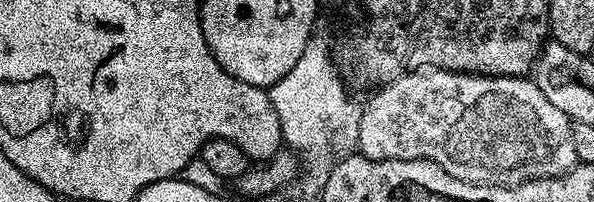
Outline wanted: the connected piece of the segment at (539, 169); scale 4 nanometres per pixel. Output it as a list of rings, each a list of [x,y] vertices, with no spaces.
[[[430,69],[415,73],[407,73],[397,81],[391,81],[389,85],[377,88],[376,93],[360,110],[360,126],[358,127],[358,153],[361,157],[369,157],[375,161],[386,159],[422,159],[438,163],[454,179],[469,181],[475,185],[521,185],[524,181],[542,179],[543,177],[560,177],[563,173],[569,173],[577,165],[576,152],[574,151],[574,139],[572,138],[572,121],[565,113],[558,111],[546,95],[536,86],[535,80],[523,77],[484,77],[480,73],[455,73],[449,69]]]

